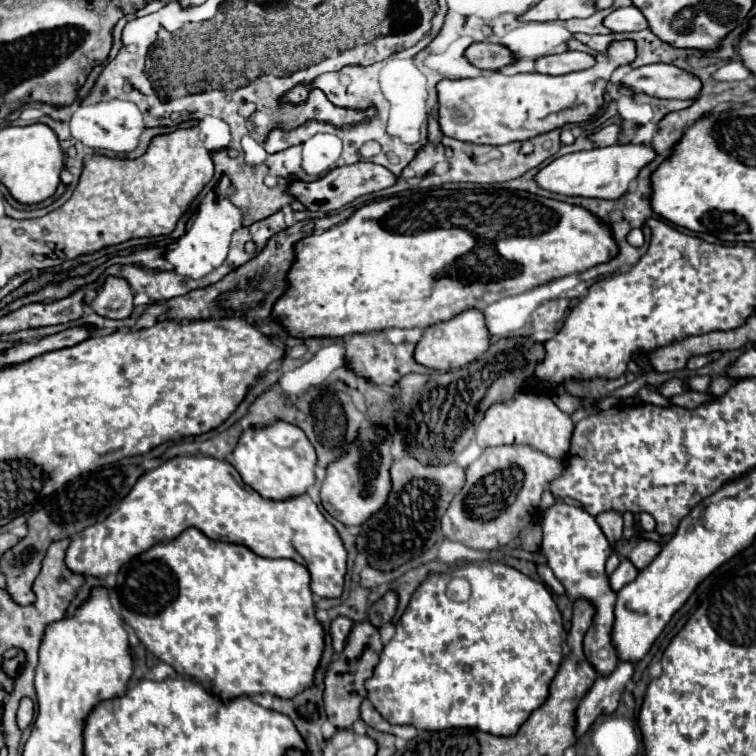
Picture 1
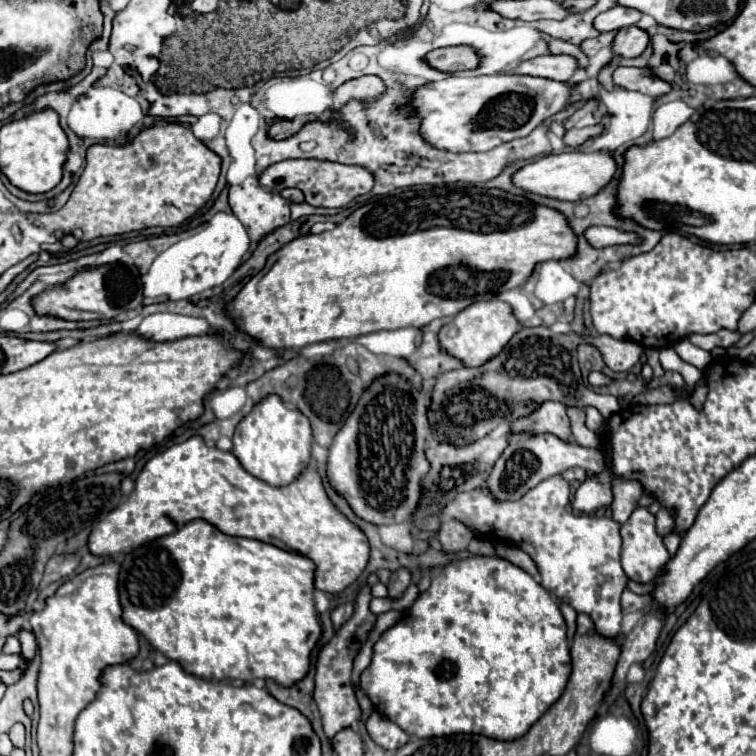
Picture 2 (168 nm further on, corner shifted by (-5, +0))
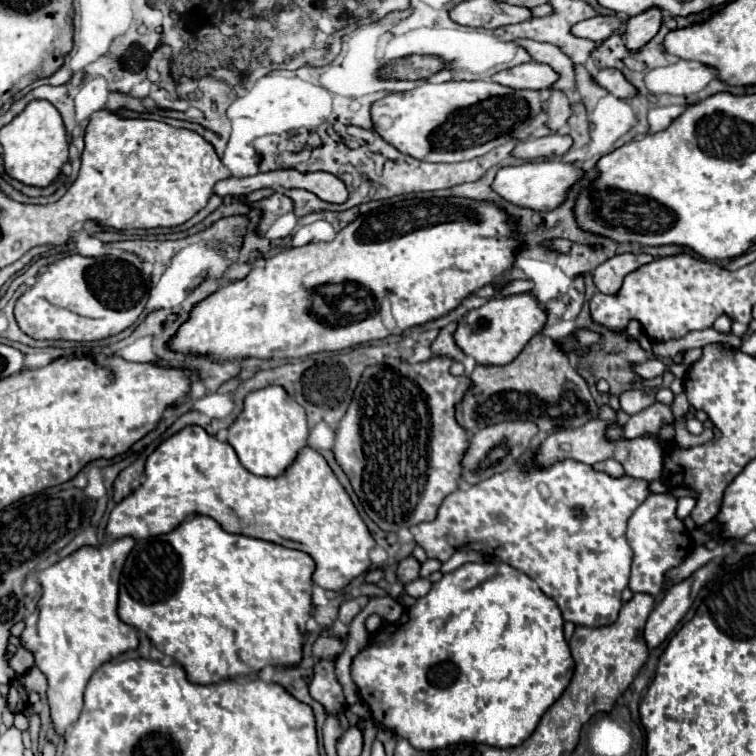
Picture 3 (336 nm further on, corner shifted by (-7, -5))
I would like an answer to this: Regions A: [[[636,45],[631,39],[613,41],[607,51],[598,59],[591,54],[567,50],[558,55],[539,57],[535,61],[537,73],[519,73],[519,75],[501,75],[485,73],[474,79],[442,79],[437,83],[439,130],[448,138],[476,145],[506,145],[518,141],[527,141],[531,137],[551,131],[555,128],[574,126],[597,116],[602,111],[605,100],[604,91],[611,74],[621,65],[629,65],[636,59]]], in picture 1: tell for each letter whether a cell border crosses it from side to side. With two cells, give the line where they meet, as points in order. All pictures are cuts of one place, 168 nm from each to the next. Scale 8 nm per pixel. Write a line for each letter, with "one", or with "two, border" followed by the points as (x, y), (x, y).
A: two, border (597, 59), (587, 68), (565, 74), (537, 73)

